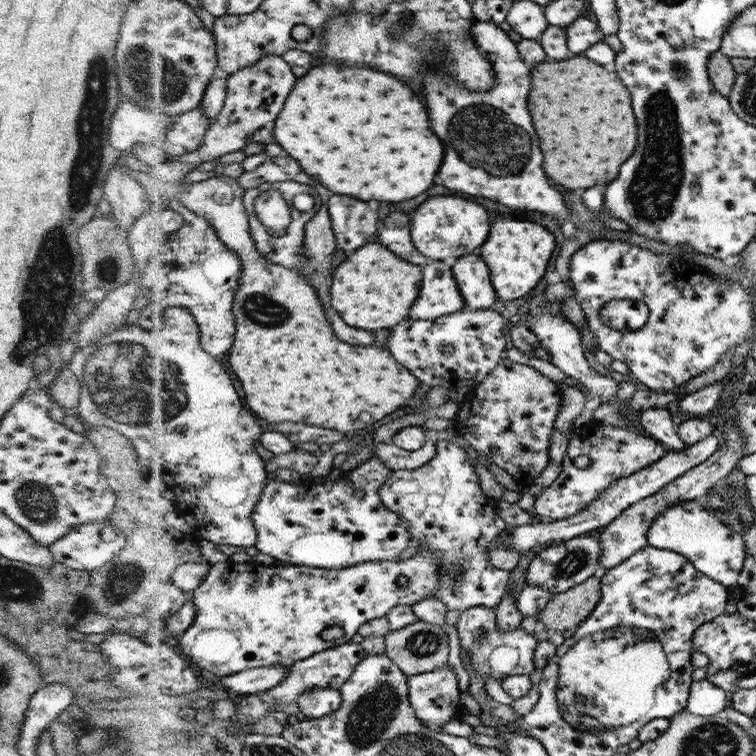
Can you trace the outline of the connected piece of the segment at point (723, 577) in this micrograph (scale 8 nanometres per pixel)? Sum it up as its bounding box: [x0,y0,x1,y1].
[646,500,747,588]

